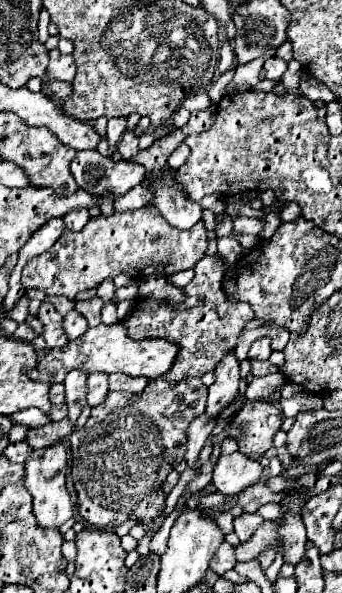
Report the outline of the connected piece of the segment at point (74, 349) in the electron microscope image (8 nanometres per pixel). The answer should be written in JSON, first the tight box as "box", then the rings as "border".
{"box":[29,323,177,383],"border":[[[121,323],[115,325],[99,325],[91,327],[85,335],[81,335],[75,341],[69,341],[63,349],[49,349],[35,365],[35,369],[29,371],[29,377],[35,381],[45,383],[63,383],[65,375],[73,369],[79,369],[83,373],[125,373],[131,377],[147,377],[155,379],[167,373],[167,369],[173,365],[177,357],[177,345],[163,341],[163,339],[147,339],[147,341],[131,341],[127,337],[127,329],[123,329]]]}

